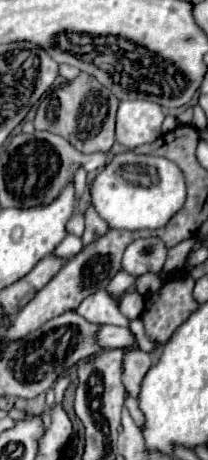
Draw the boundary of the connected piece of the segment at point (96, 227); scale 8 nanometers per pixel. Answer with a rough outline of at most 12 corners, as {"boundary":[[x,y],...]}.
{"boundary":[[90,206],[86,210],[84,246],[108,232],[108,224]]}

